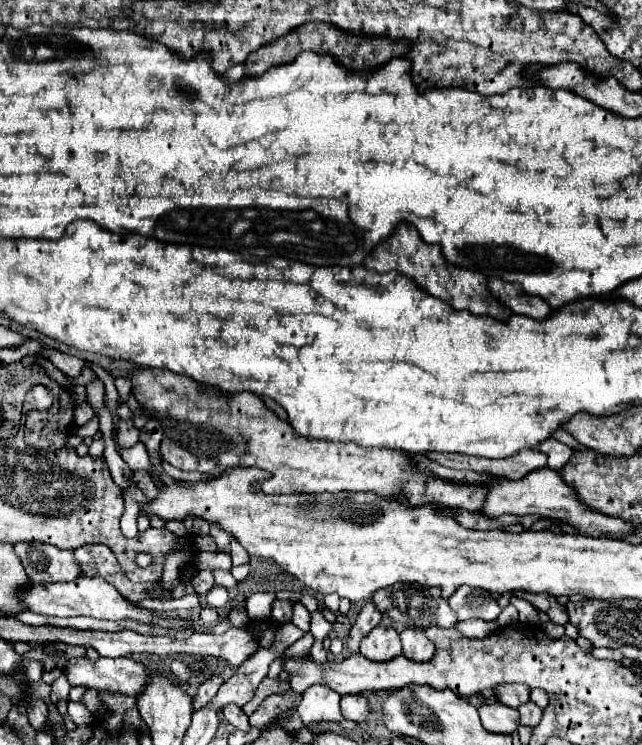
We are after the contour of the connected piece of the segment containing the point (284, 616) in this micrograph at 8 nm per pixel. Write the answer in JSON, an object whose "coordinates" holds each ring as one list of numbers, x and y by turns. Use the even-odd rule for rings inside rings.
{"coordinates":[[276,599,272,603,272,619,276,619,278,623,288,623,292,617,292,599]]}

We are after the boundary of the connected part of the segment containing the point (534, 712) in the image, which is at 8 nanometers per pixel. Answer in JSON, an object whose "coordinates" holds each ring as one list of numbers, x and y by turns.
{"coordinates":[[528,701,528,703,526,703,524,707,520,707,518,711,520,711,520,723,522,723,522,725,536,727,536,723,538,723,540,717,542,717,542,709,540,709,536,703,532,703,532,701]]}

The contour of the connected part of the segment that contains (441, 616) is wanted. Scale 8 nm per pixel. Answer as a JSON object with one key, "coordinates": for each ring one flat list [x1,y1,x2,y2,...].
{"coordinates":[[444,597,438,599,438,609,436,609,434,623,436,623,438,627,446,627,446,629,448,629,448,627,454,627,454,623,456,623,456,615,454,615,454,611,448,607,448,603,446,603]]}

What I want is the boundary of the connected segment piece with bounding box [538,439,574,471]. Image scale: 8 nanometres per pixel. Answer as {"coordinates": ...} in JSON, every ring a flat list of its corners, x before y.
{"coordinates":[[548,439,548,441,540,443,538,451,548,455,548,467,554,469,554,471,560,471,560,467,564,467,570,461,572,453,574,453,574,449,570,445,564,445,556,439]]}

